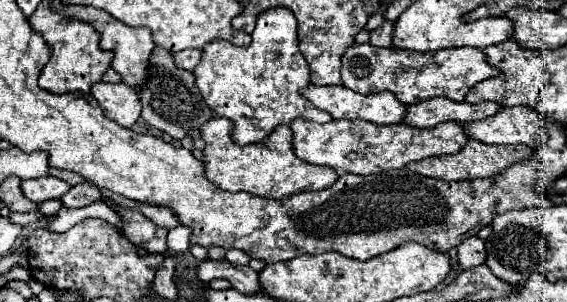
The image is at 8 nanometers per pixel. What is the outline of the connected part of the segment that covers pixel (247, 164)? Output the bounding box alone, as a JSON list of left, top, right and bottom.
[201,117,339,199]

